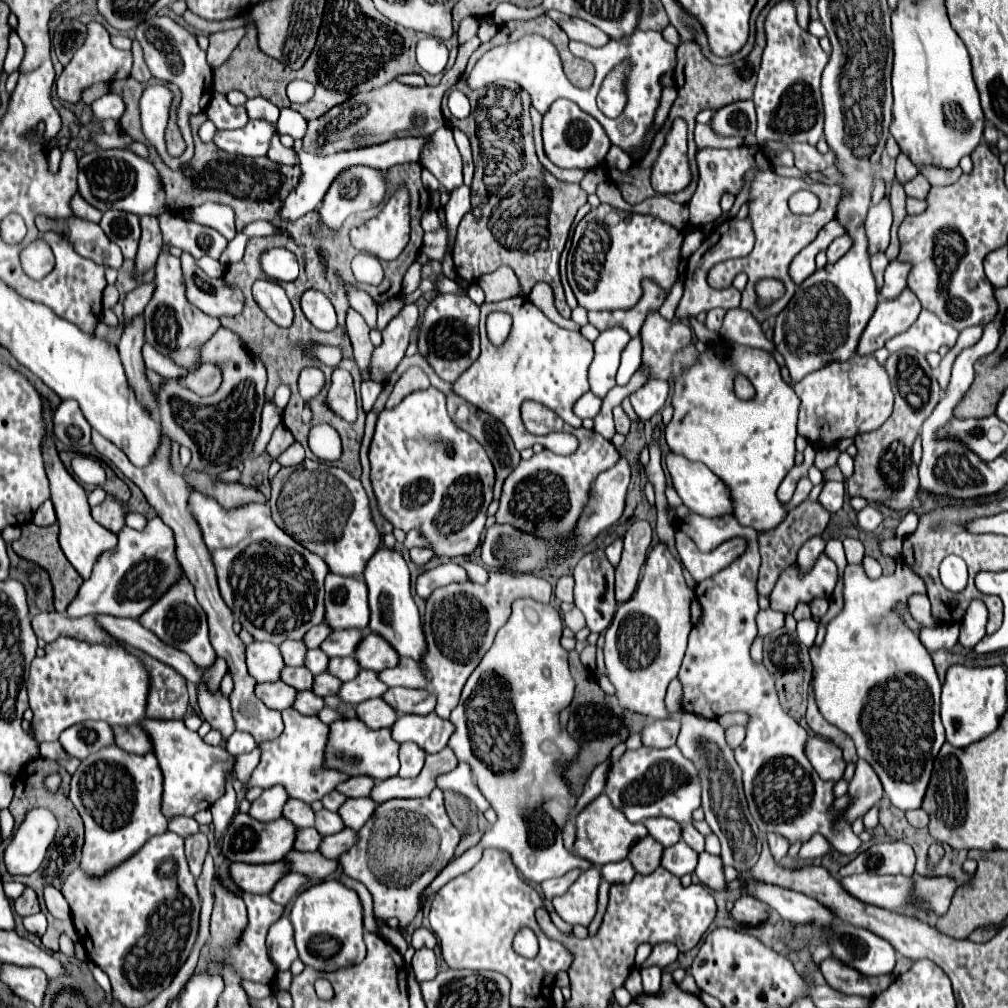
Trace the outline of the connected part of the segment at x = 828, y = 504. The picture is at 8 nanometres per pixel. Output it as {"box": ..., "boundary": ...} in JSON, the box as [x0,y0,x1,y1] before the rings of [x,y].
{"box":[818,481,845,513],"boundary":[[[826,481],[822,491],[820,491],[818,501],[822,503],[822,507],[826,507],[826,511],[836,513],[842,507],[845,491],[845,483],[842,481]]]}

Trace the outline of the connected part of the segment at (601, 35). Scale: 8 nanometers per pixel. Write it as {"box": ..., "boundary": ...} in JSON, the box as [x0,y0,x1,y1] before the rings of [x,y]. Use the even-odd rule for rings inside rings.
{"box":[546,11,610,47],"boundary":[[[548,11],[546,15],[550,19],[554,19],[572,41],[582,41],[582,43],[592,45],[592,47],[602,47],[602,45],[606,45],[610,41],[604,31],[600,31],[598,27],[594,27],[592,23],[588,23],[584,19],[568,17],[568,15],[560,13],[560,11]]]}

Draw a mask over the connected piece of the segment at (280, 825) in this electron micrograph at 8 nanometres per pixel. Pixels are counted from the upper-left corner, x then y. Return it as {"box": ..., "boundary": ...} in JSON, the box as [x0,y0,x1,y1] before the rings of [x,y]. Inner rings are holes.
{"box":[222,813,296,863],"boundary":[[[238,813],[234,815],[232,823],[228,825],[228,831],[222,837],[222,853],[228,861],[276,863],[276,861],[282,861],[282,857],[292,849],[294,835],[296,835],[296,827],[284,817],[268,823],[260,823],[246,813]]]}

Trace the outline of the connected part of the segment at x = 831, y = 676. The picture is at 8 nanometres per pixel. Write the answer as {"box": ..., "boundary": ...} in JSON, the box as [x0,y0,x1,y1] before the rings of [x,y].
{"box":[810,559,944,811],"boundary":[[[902,559],[896,561],[896,571],[892,575],[882,575],[880,579],[868,579],[862,565],[848,565],[844,569],[844,589],[842,589],[842,595],[844,595],[844,607],[842,611],[828,621],[826,625],[826,637],[824,637],[824,643],[822,645],[812,645],[810,647],[810,661],[812,661],[812,691],[814,691],[814,701],[818,705],[818,711],[822,713],[822,717],[836,725],[840,731],[844,731],[846,735],[852,737],[854,745],[856,745],[856,751],[858,751],[858,757],[868,761],[870,767],[876,771],[876,775],[880,777],[882,781],[882,787],[884,787],[884,793],[886,797],[892,801],[892,805],[896,805],[898,809],[902,811],[908,811],[908,809],[920,809],[922,805],[922,799],[924,799],[924,791],[928,787],[928,781],[930,781],[930,773],[932,773],[932,765],[934,765],[934,759],[940,751],[940,747],[944,745],[944,727],[940,723],[940,679],[936,677],[936,669],[934,669],[934,663],[932,663],[932,657],[928,653],[928,649],[920,643],[918,635],[906,627],[904,623],[904,617],[902,613],[898,611],[898,605],[902,607],[908,607],[908,597],[914,595],[914,593],[926,593],[926,587],[924,587],[924,581],[920,579],[920,575],[916,575],[912,571],[912,567],[908,567]]]}

